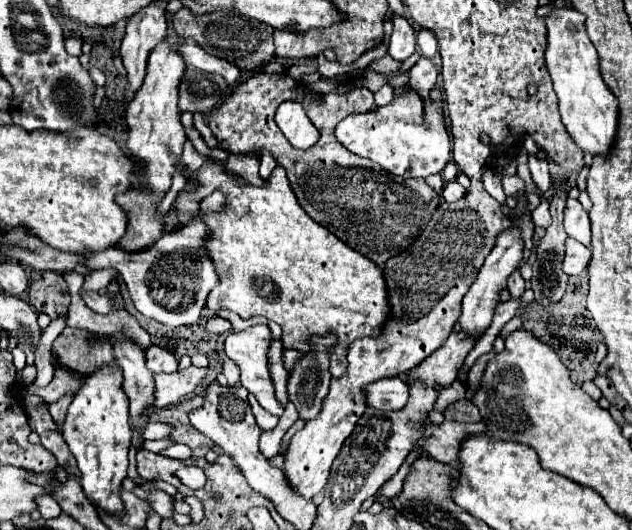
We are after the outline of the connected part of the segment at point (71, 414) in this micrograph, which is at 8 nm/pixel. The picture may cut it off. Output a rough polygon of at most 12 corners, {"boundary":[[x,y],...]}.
{"boundary":[[116,361],[86,375],[62,437],[84,495],[122,513],[132,429]]}

